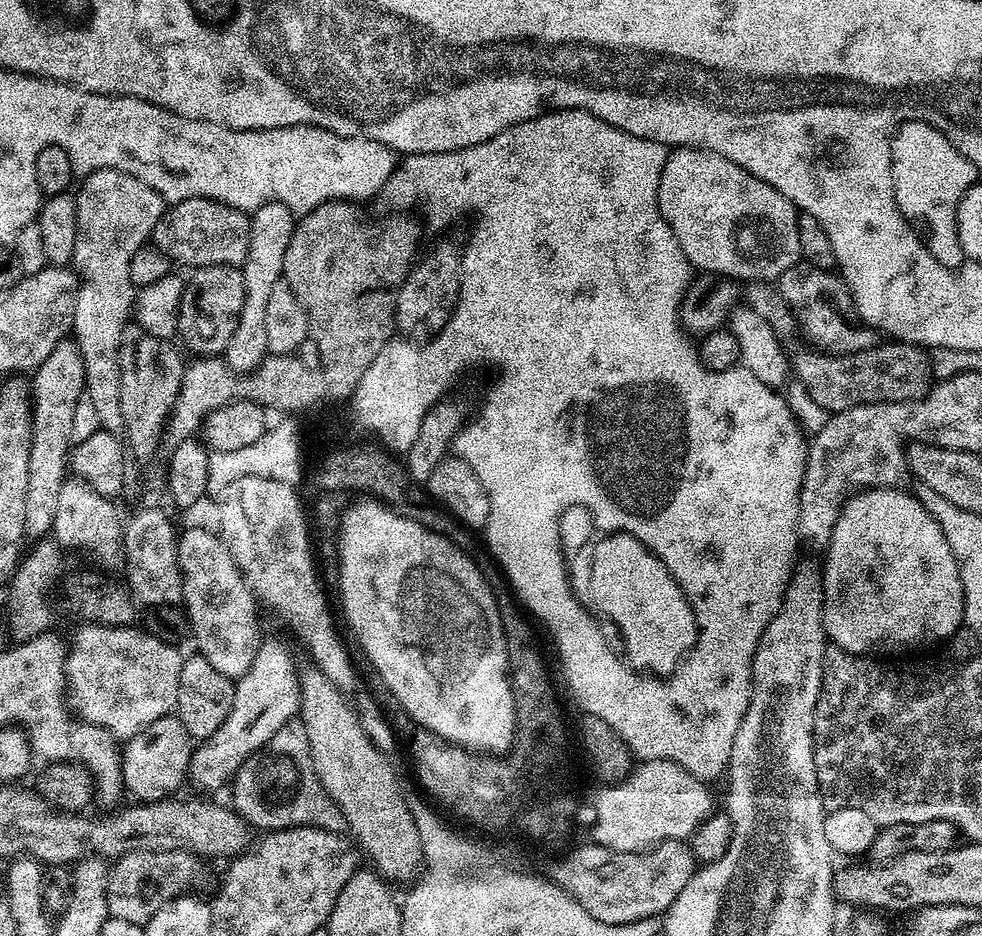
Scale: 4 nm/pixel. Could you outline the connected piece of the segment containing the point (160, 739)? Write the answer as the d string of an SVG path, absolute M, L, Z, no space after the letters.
M163 716L158 722L150 722L150 726L131 736L122 748L120 761L127 795L140 802L175 797L179 793L176 791L186 784L193 747L194 741L179 716Z

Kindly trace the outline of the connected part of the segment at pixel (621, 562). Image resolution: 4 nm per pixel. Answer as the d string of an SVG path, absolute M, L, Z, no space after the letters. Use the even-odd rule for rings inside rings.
M615 532L604 536L600 546L592 548L594 563L591 566L593 596L598 605L609 616L615 617L617 623L623 628L630 649L630 666L640 672L651 675L668 676L675 672L677 665L685 656L687 646L693 639L693 615L671 580L665 576L664 569L659 565L658 559L649 556L642 542L627 532Z

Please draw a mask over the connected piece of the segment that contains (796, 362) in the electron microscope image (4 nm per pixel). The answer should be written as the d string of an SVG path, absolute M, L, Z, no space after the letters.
M903 341L882 342L870 350L848 352L845 356L807 347L791 353L790 368L806 394L810 394L810 398L814 398L814 402L829 414L845 412L863 404L920 400L931 388L934 378L927 358L929 355L919 345Z

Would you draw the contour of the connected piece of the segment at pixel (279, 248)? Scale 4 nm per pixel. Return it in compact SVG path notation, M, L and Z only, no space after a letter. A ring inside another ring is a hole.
M266 202L266 206L251 213L250 250L242 265L246 282L246 298L242 302L242 314L238 318L238 330L234 338L222 353L223 359L235 372L247 374L252 372L269 355L266 346L266 301L270 299L270 290L284 275L286 246L290 246L292 231L296 229L297 217L282 202Z

